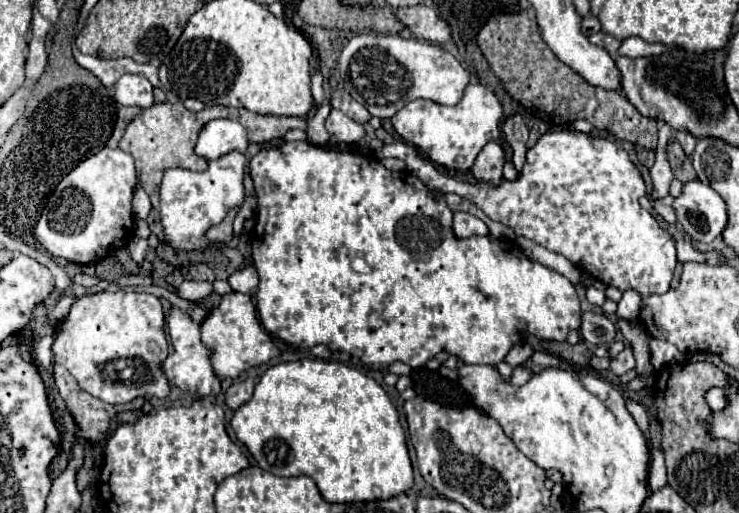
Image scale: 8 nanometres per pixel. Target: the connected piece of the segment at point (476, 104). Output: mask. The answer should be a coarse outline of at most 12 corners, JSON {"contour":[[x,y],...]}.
{"contour":[[470,84],[454,108],[414,100],[392,116],[438,166],[470,170],[500,142],[496,94]]}

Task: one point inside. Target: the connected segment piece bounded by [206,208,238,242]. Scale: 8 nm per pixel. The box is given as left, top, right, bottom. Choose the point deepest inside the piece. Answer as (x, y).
(223, 232)

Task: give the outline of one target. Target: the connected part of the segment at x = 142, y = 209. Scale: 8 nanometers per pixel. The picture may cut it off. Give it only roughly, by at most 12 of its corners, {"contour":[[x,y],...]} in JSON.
{"contour":[[140,186],[132,198],[132,210],[138,220],[150,214],[150,198]]}

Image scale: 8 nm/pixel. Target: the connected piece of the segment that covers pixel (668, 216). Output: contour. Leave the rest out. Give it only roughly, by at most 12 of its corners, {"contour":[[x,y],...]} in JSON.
{"contour":[[672,196],[654,200],[654,212],[670,224],[676,222]]}

